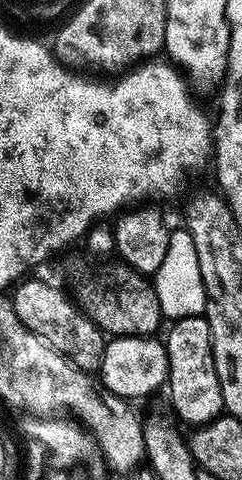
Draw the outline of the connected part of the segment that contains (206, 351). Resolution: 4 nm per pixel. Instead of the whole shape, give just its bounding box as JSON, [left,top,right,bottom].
[164,316,223,427]

